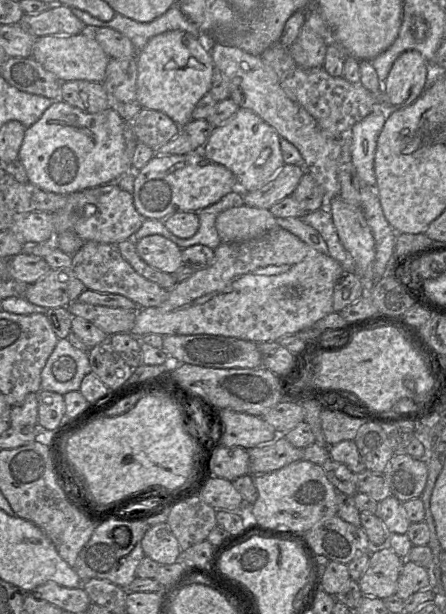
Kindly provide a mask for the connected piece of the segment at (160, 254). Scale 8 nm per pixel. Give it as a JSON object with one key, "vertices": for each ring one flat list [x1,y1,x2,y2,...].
{"vertices":[[162,235,146,236,135,245,142,260,162,272,173,274,183,265,182,249]]}

